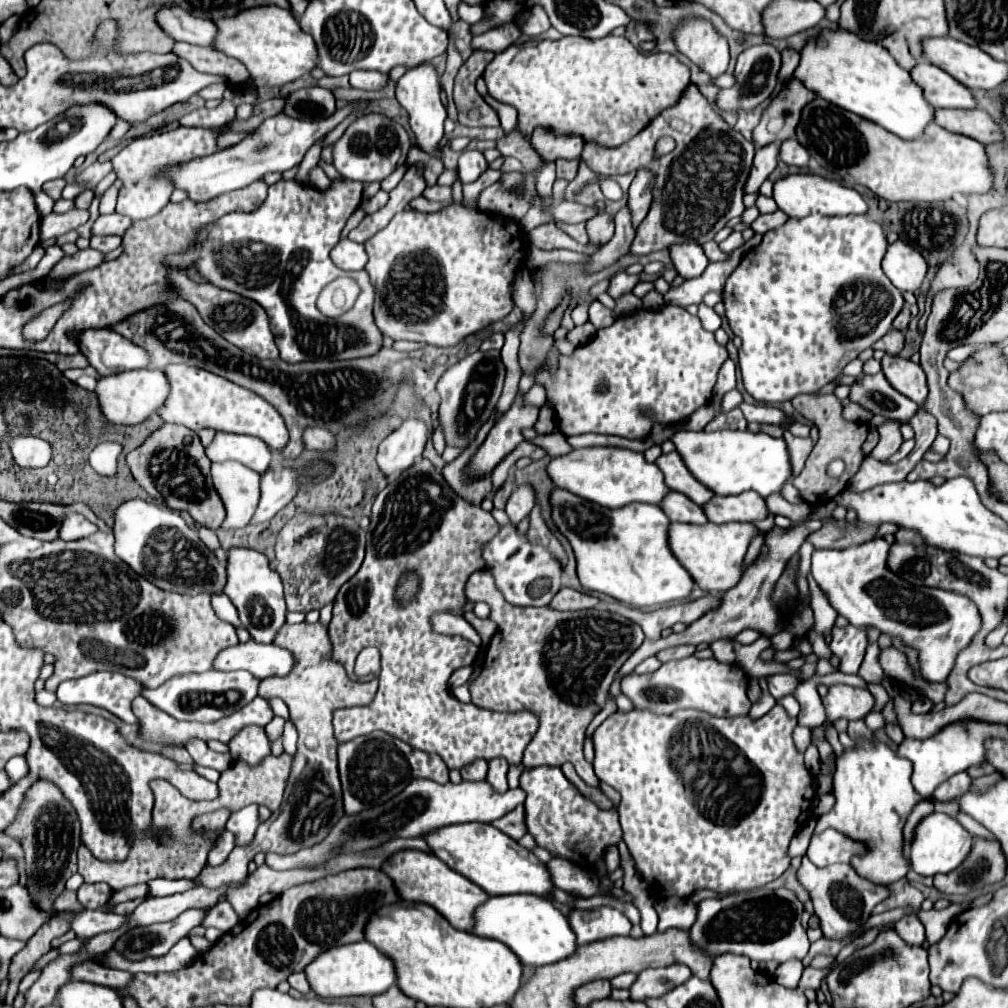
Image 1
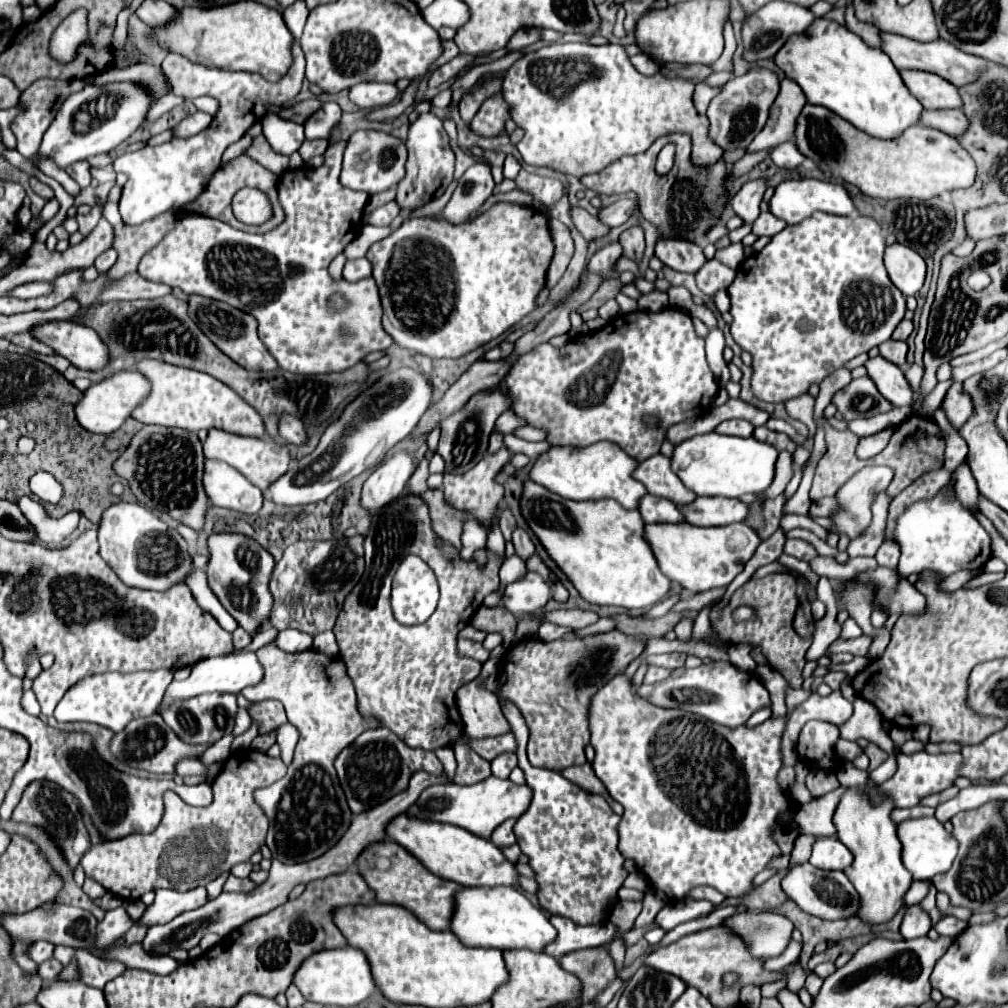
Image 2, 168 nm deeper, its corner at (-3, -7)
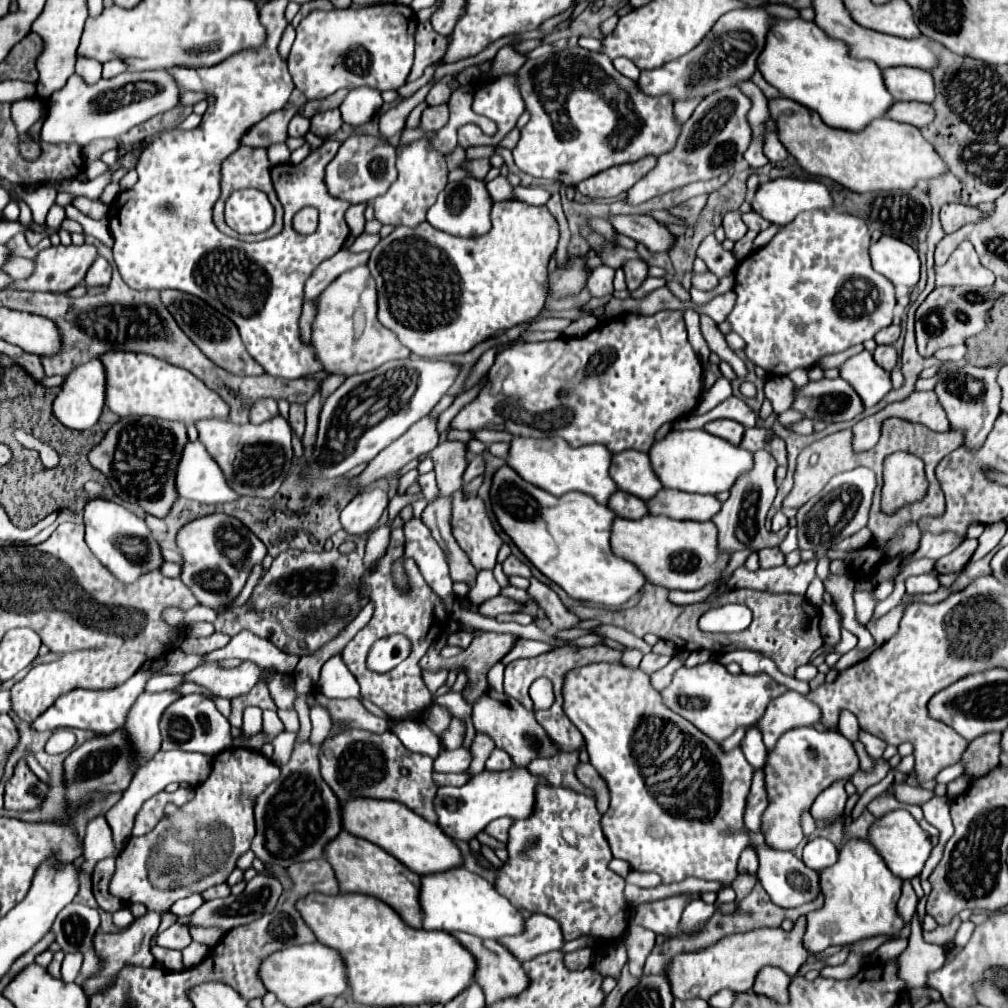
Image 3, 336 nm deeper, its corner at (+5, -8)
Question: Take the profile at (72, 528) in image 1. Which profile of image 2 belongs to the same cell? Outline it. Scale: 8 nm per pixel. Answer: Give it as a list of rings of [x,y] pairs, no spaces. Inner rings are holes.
[[[27,495],[21,497],[17,501],[17,505],[19,505],[21,513],[27,517],[29,527],[33,529],[35,537],[41,543],[63,543],[77,529],[77,521],[79,521],[79,513],[77,511],[71,511],[71,513],[59,517],[59,519],[53,519],[53,517],[47,517],[47,513],[45,513],[41,503],[33,501]]]

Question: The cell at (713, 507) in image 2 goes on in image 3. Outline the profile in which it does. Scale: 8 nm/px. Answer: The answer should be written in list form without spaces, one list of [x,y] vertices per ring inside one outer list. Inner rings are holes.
[[[661,490],[661,494],[653,496],[649,502],[651,514],[661,514],[675,520],[695,520],[707,522],[721,510],[721,502],[715,496],[705,494],[689,494],[679,490]]]

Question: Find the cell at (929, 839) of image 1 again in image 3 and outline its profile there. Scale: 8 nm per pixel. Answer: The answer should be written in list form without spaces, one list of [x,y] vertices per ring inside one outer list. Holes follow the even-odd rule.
[[[895,810],[885,814],[883,818],[877,818],[869,830],[869,840],[875,844],[875,848],[887,862],[889,870],[903,880],[911,880],[919,876],[923,870],[923,864],[927,862],[933,850],[929,834],[919,826],[919,822],[907,810]]]

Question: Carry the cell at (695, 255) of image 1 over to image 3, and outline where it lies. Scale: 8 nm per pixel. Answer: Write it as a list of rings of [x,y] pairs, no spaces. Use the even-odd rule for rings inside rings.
[[[615,216],[615,218],[611,218],[611,224],[613,224],[613,228],[615,228],[619,234],[629,236],[629,238],[633,238],[635,242],[645,244],[651,252],[669,252],[671,242],[675,242],[675,236],[673,236],[663,224],[659,224],[659,222],[657,222],[655,218],[651,218],[651,216]]]

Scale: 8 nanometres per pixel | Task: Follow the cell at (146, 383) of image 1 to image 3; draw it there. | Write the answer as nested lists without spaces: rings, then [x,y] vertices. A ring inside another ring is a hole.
[[[91,360],[79,368],[75,368],[67,378],[65,384],[59,392],[59,396],[53,402],[53,414],[57,416],[57,420],[73,430],[89,430],[93,428],[99,418],[101,412],[105,408],[105,368],[99,360]]]

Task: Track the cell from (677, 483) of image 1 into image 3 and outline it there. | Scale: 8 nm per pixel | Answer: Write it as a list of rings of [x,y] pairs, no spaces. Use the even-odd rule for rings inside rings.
[[[625,450],[613,456],[611,478],[621,490],[635,494],[641,500],[653,498],[663,488],[653,472],[649,456],[637,450]]]

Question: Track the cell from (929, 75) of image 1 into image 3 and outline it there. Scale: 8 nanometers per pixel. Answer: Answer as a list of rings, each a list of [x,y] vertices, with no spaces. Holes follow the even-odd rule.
[[[887,68],[883,72],[885,86],[893,94],[895,100],[911,100],[911,102],[927,102],[931,104],[935,98],[935,82],[933,76],[919,68]]]

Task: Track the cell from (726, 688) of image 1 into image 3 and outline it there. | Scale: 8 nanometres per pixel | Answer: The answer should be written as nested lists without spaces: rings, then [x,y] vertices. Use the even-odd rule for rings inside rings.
[[[709,660],[705,664],[687,668],[681,666],[677,674],[673,676],[671,684],[661,690],[661,698],[665,706],[669,706],[673,712],[695,724],[701,732],[711,736],[717,742],[723,742],[729,738],[739,726],[751,726],[757,724],[759,718],[763,718],[765,708],[769,702],[777,696],[787,692],[785,686],[775,684],[767,674],[729,674],[723,664],[717,660]]]

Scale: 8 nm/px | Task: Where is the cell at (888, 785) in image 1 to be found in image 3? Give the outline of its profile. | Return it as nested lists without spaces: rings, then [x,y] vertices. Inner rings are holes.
[[[849,838],[839,852],[839,862],[821,872],[825,906],[807,914],[803,934],[805,950],[815,954],[827,946],[845,946],[877,934],[897,936],[903,928],[903,920],[897,914],[901,882],[903,880],[885,866],[885,860],[867,838]]]

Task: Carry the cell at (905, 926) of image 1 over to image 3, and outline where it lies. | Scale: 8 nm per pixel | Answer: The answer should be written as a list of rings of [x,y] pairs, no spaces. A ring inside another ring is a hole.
[[[905,880],[903,882],[903,892],[901,892],[901,898],[899,898],[899,904],[897,904],[897,912],[899,912],[899,916],[903,918],[905,924],[911,924],[911,920],[917,912],[917,904],[919,904],[919,898],[915,896],[915,892],[911,888],[911,882]]]

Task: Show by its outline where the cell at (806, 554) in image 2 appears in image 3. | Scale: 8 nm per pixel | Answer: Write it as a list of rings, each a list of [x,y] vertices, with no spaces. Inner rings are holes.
[[[765,548],[765,550],[759,550],[759,562],[761,562],[761,568],[775,568],[785,564],[785,554],[779,548]]]

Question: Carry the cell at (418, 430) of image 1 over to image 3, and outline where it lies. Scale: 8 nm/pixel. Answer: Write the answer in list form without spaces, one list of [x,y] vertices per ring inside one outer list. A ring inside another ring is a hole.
[[[381,488],[361,490],[341,512],[341,524],[349,534],[367,534],[375,528],[383,510],[389,504],[389,496]]]

